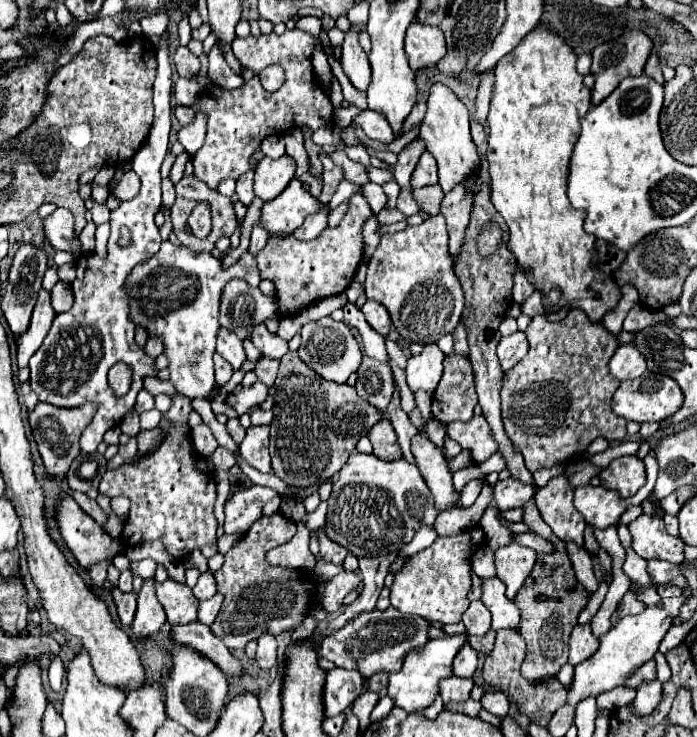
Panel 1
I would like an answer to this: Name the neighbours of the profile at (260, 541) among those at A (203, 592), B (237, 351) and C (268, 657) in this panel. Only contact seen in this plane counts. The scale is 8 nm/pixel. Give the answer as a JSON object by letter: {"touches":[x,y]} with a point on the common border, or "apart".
{"A":{"touches":[214,582]},"B":"apart","C":{"touches":[267,633]}}

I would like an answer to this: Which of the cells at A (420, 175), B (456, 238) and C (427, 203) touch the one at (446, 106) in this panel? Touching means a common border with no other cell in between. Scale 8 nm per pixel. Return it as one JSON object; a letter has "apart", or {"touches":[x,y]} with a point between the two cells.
{"A":{"touches":[436,164]},"B":{"touches":[459,185]},"C":{"touches":[441,188]}}

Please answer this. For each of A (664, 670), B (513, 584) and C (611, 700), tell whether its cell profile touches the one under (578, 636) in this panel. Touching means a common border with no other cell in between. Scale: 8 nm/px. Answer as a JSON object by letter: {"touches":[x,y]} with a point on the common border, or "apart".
{"A":"apart","B":"apart","C":"apart"}

